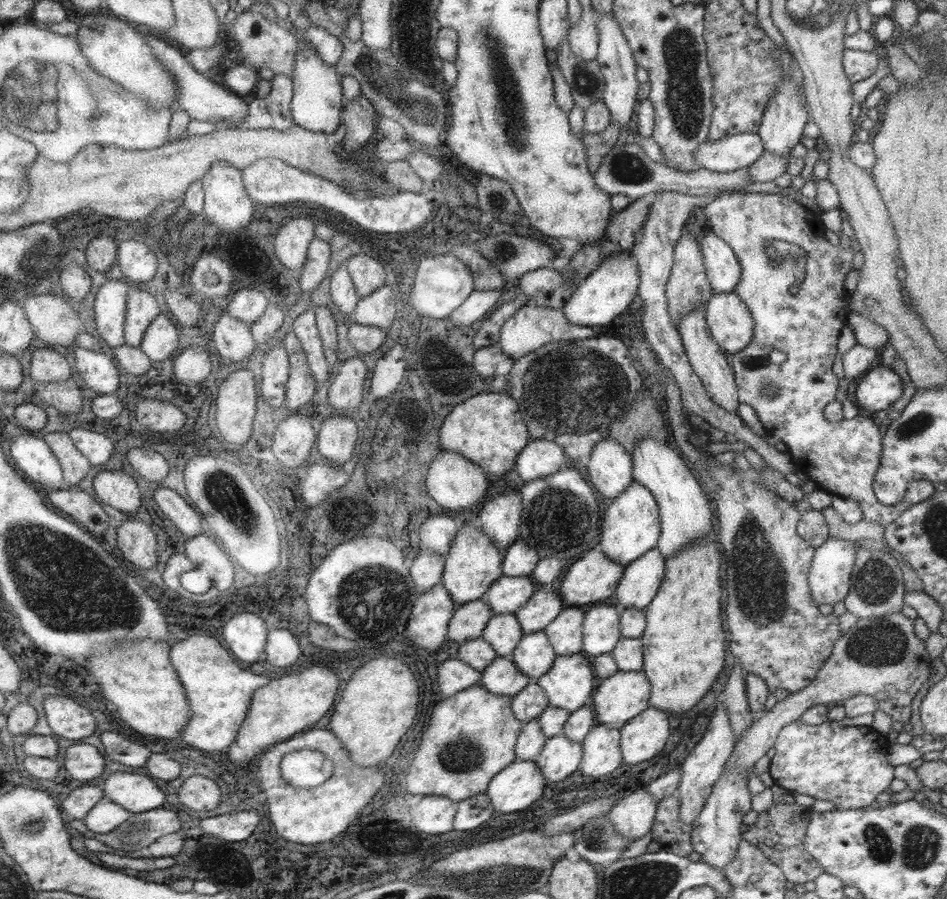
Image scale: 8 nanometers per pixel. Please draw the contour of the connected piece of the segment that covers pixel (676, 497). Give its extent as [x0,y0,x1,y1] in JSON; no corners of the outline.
[630,437,713,559]

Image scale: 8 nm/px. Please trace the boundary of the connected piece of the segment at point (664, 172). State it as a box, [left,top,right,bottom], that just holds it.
[591,142,749,201]

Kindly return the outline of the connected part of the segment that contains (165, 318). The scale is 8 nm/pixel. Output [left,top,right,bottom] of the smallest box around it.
[139,311,178,361]

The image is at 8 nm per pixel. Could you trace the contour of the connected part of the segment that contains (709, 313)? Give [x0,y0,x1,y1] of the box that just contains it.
[704,291,753,354]

